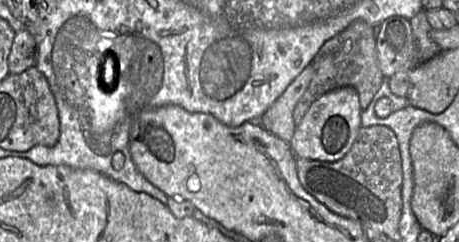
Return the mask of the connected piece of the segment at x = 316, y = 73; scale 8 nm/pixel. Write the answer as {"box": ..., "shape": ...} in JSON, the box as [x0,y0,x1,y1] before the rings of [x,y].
{"box":[293,20,384,128],"shape":[[[356,20],[321,47],[313,62],[309,65],[313,67],[312,80],[293,112],[295,128],[317,99],[339,88],[354,88],[359,96],[361,110],[368,108],[373,97],[380,89],[384,78],[377,57],[376,30],[377,28],[363,20]]]}

